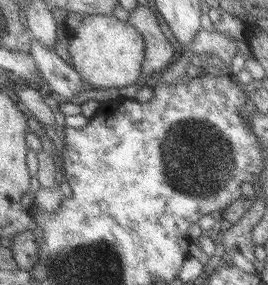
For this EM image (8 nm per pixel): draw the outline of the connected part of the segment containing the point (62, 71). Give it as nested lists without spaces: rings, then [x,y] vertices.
[[[31,39],[29,53],[34,65],[45,82],[45,91],[60,95],[64,101],[72,101],[76,93],[85,89],[76,70],[61,60],[52,49]]]

